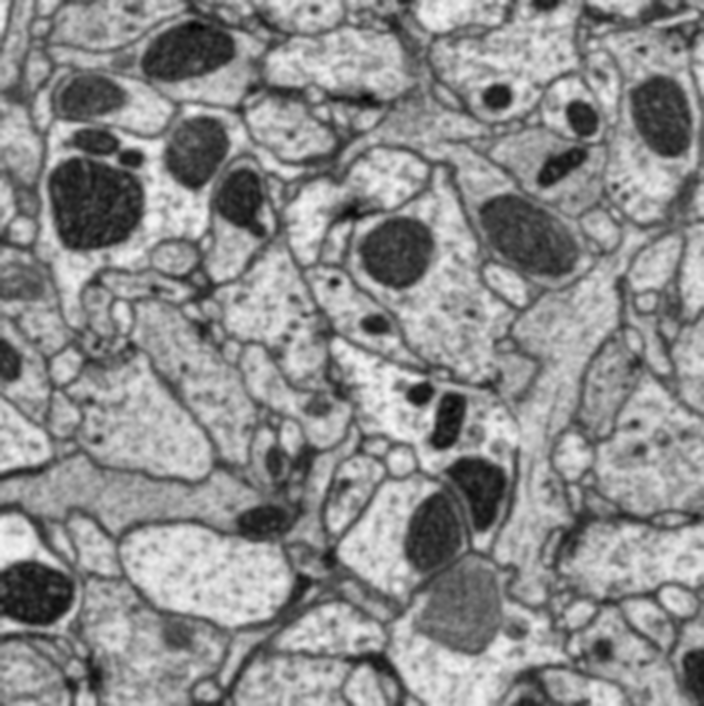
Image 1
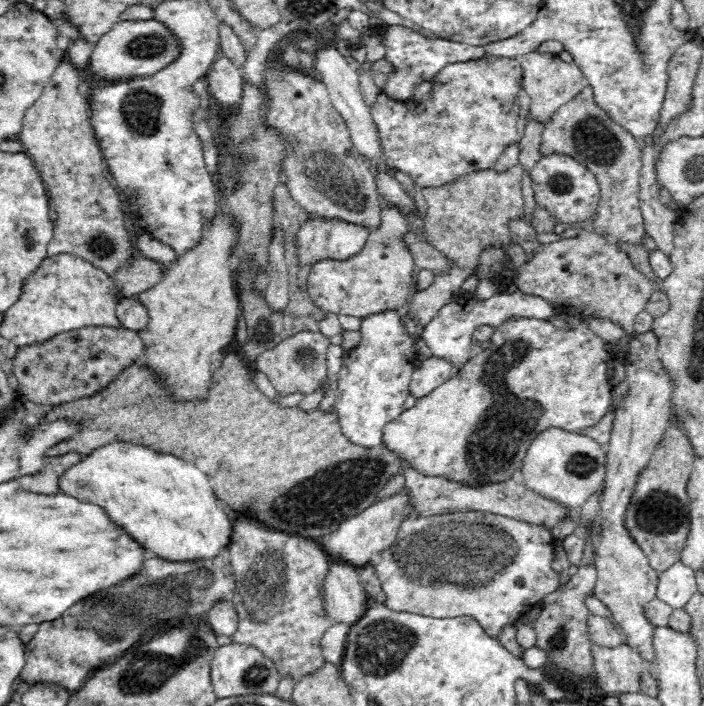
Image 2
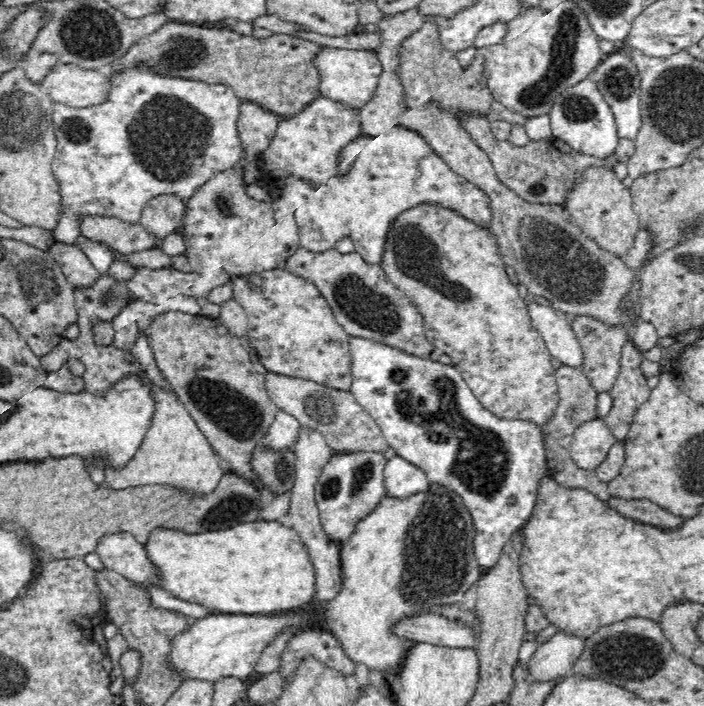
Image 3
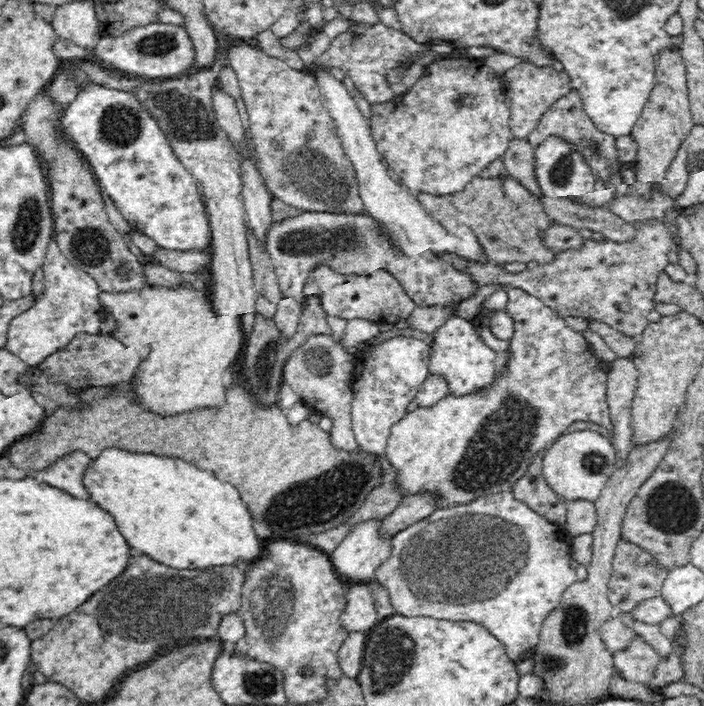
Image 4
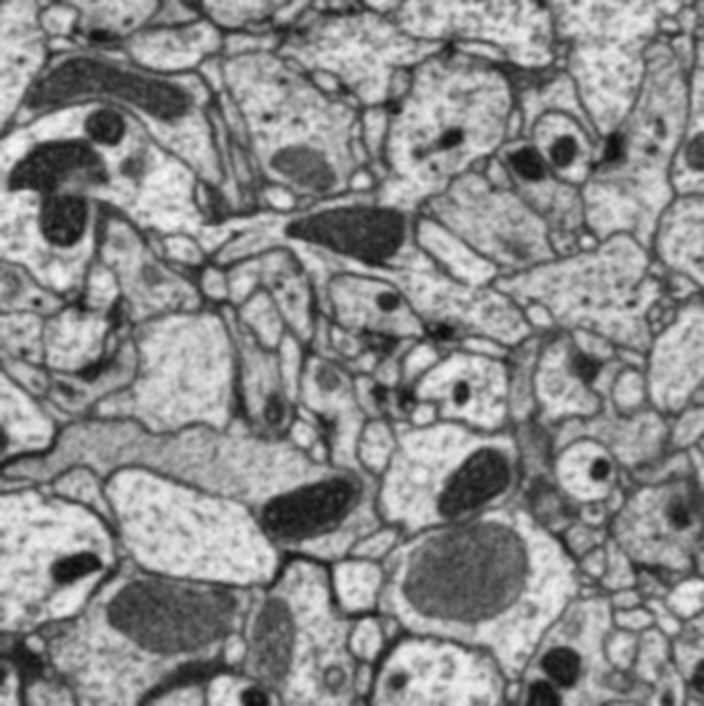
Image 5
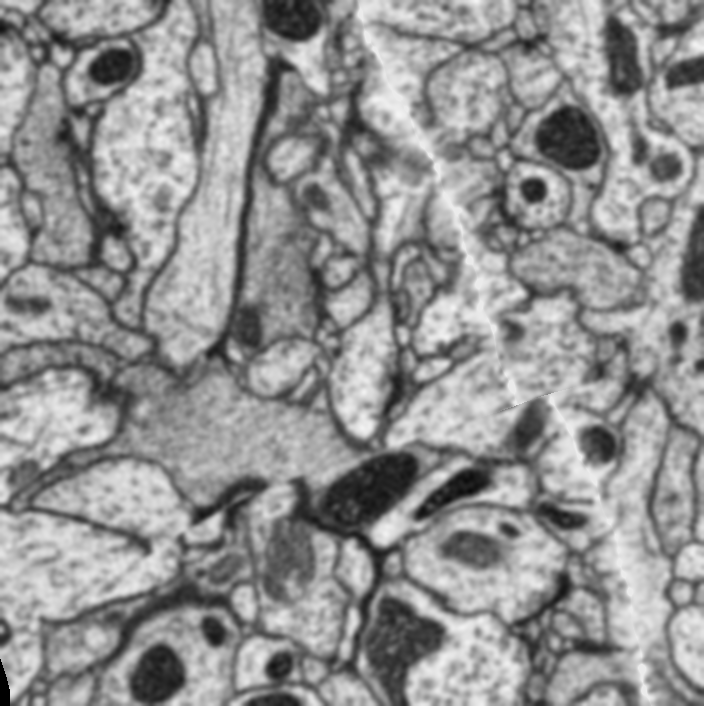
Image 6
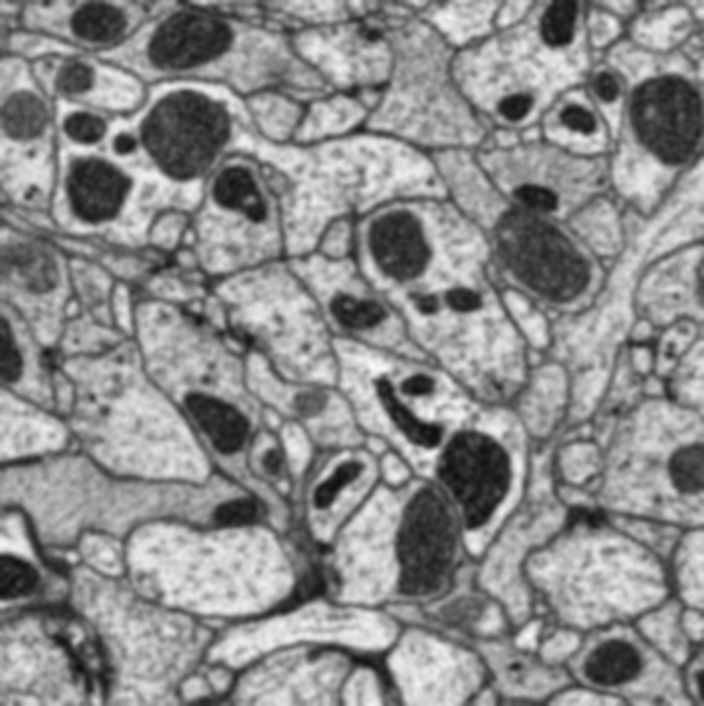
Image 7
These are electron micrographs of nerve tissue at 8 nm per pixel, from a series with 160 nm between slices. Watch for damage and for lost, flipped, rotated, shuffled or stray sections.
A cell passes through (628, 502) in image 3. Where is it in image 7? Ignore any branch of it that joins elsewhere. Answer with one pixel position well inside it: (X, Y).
(661, 537)

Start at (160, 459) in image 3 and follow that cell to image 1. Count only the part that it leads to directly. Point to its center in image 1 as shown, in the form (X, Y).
(132, 419)

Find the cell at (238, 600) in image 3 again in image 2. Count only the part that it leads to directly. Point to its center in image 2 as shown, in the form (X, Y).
(170, 505)

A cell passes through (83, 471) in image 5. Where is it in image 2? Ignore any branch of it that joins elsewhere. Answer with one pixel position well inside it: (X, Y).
(46, 482)

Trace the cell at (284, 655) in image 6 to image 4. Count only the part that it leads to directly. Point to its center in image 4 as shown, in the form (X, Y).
(239, 680)

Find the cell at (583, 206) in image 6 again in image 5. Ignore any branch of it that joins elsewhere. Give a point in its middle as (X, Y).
(536, 94)

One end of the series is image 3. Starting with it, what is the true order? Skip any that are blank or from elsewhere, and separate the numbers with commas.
3, 7, 1, 5, 4, 2, 6

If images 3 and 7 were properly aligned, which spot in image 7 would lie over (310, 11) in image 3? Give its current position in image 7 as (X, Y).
(320, 4)

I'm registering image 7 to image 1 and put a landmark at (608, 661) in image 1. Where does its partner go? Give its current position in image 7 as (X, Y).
(613, 674)

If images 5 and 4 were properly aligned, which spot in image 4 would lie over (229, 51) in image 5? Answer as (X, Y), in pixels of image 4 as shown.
(234, 57)

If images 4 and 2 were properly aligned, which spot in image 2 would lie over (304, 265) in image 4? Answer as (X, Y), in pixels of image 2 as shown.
(315, 261)

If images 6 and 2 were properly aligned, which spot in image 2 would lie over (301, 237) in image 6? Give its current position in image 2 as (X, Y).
(314, 221)

